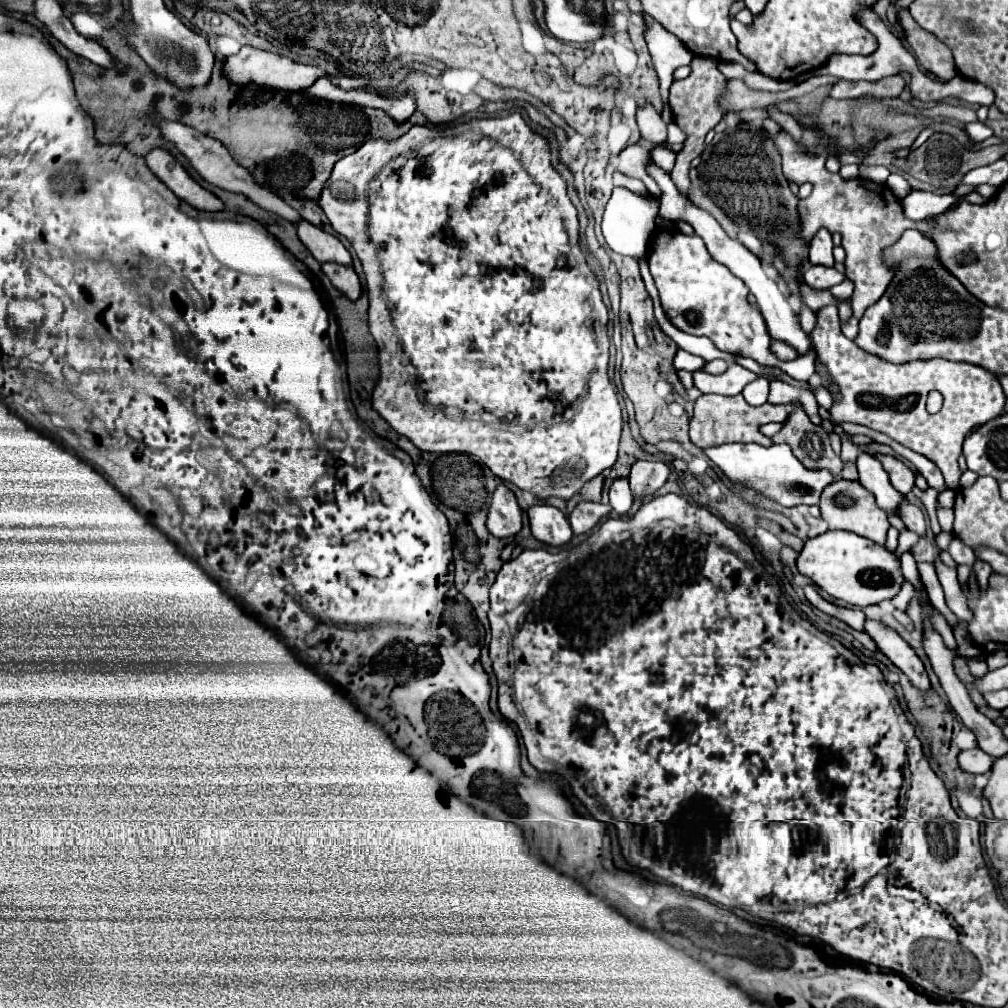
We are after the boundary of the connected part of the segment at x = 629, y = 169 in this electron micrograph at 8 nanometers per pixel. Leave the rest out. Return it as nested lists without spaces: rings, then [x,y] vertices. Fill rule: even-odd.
[[[634,144],[634,146],[626,146],[620,154],[618,154],[618,164],[616,164],[616,170],[630,176],[630,178],[638,178],[646,184],[648,192],[654,194],[654,196],[660,196],[660,190],[656,186],[656,182],[648,176],[646,172],[646,160],[648,160],[648,150],[642,148],[640,144]]]

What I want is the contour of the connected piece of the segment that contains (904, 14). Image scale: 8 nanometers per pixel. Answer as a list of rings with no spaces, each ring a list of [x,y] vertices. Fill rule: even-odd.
[[[902,8],[898,12],[898,22],[900,28],[904,32],[904,38],[908,42],[908,46],[912,48],[916,60],[932,74],[938,76],[938,72],[942,72],[942,64],[954,64],[952,52],[946,44],[942,44],[936,36],[932,36],[930,32],[926,32],[924,28],[920,28],[910,12],[906,8]]]

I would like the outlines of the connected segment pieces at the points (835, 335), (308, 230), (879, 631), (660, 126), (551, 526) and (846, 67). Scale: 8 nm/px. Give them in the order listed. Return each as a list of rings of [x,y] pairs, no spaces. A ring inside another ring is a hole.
[[[826,306],[816,314],[818,314],[818,322],[816,322],[810,338],[816,344],[818,360],[822,360],[822,364],[826,364],[826,368],[830,368],[830,378],[834,380],[834,384],[838,388],[838,400],[832,402],[830,420],[836,422],[836,424],[840,424],[840,422],[864,424],[872,430],[878,430],[878,432],[890,436],[892,440],[900,442],[902,446],[906,446],[906,448],[910,448],[918,454],[924,454],[926,458],[930,458],[940,468],[940,472],[944,474],[946,486],[956,490],[958,488],[958,478],[962,474],[960,466],[958,466],[958,460],[962,456],[964,436],[970,430],[974,430],[976,426],[996,418],[1004,410],[1006,394],[1004,394],[998,378],[994,374],[986,372],[984,368],[974,366],[974,364],[952,362],[952,360],[942,360],[942,358],[912,360],[912,362],[906,362],[906,364],[890,364],[888,360],[878,360],[878,356],[870,356],[870,352],[862,352],[860,348],[856,348],[856,344],[852,340],[848,340],[842,334],[836,306]],[[930,390],[938,390],[944,396],[944,406],[938,414],[928,414],[926,412],[926,394]]]
[[[300,220],[298,222],[298,238],[304,242],[304,246],[312,252],[312,256],[320,262],[336,262],[342,266],[352,266],[352,256],[350,252],[344,248],[344,244],[334,236],[324,232],[322,228]]]
[[[866,620],[866,632],[876,640],[878,648],[892,660],[892,664],[896,664],[908,676],[908,680],[916,688],[922,688],[922,692],[930,688],[930,680],[922,660],[894,630],[878,624],[876,620]]]
[[[646,102],[644,106],[638,108],[636,114],[638,120],[638,128],[644,140],[648,140],[650,144],[664,144],[666,142],[666,124],[660,120],[660,114],[656,112],[656,108]]]
[[[534,504],[528,510],[532,536],[550,546],[564,546],[572,538],[572,528],[568,518],[554,506]]]
[[[862,6],[860,10],[858,10],[858,22],[866,28],[866,30],[870,30],[876,38],[878,38],[878,42],[880,42],[880,46],[878,46],[878,50],[874,52],[874,54],[870,54],[870,56],[832,56],[826,64],[822,64],[818,70],[814,70],[814,72],[808,72],[806,76],[800,76],[800,80],[804,80],[804,78],[808,78],[808,76],[820,76],[820,74],[830,74],[830,76],[836,76],[836,78],[842,78],[842,80],[880,80],[880,78],[884,78],[884,76],[890,76],[890,74],[896,74],[896,72],[918,72],[918,68],[914,68],[914,64],[916,64],[916,60],[914,60],[914,56],[904,48],[904,44],[886,28],[886,24],[880,20],[880,16],[876,14],[876,10],[870,6],[870,8],[866,8],[866,6]]]

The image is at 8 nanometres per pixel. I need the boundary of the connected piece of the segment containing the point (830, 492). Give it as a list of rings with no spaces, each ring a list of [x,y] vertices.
[[[844,478],[834,480],[834,484],[824,488],[818,506],[820,506],[822,518],[828,522],[830,530],[848,530],[858,536],[870,538],[876,544],[886,544],[886,532],[890,528],[888,514],[878,508],[874,494],[866,492],[866,488],[862,488],[862,484],[858,480],[844,480]]]

